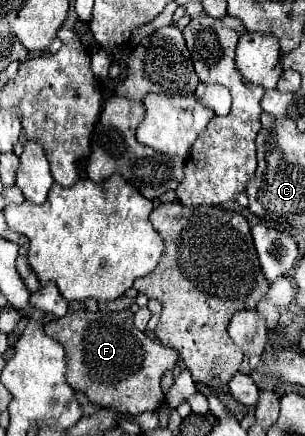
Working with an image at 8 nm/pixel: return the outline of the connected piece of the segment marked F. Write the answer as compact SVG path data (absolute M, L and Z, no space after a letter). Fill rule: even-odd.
M132 310L122 312L72 312L64 318L46 322L46 334L58 340L66 350L66 380L72 390L82 392L92 404L100 408L114 408L120 414L138 416L146 410L158 410L164 404L164 392L160 388L160 378L164 372L174 370L178 354L160 344L158 340L148 338L134 326ZM68 326L82 338L82 346L76 346L70 352L76 352L78 364L68 360Z

